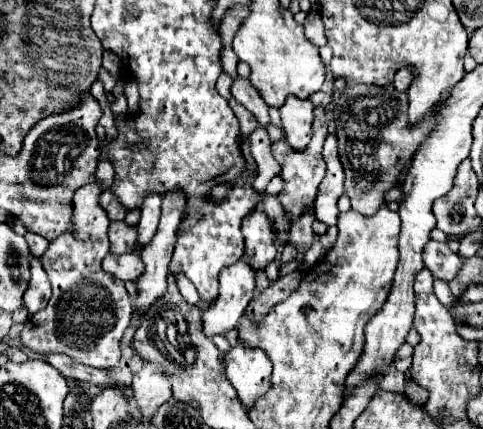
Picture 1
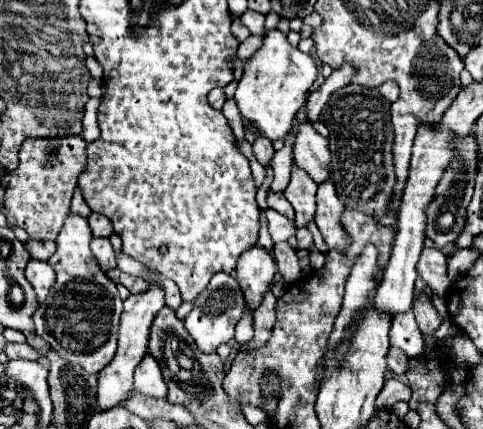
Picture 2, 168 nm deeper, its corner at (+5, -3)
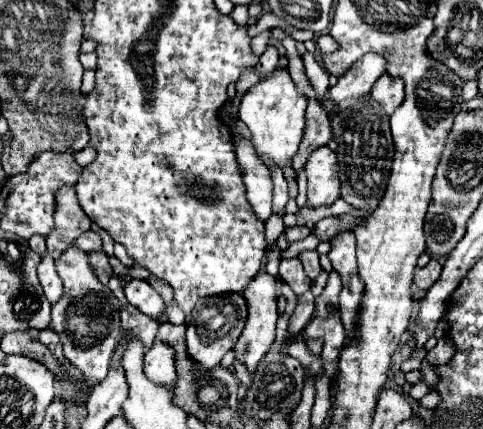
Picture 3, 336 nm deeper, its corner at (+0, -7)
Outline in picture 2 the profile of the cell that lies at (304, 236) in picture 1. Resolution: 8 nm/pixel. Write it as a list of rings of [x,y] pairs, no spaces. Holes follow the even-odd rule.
[[[293,164],[291,182],[285,188],[285,198],[295,208],[295,226],[305,226],[307,222],[313,220],[315,192],[317,192],[317,184],[307,176],[307,172],[303,172]]]

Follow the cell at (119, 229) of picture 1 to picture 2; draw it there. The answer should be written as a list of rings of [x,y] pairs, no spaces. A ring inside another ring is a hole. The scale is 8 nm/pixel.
[[[93,238],[91,250],[93,250],[93,254],[95,254],[103,272],[115,268],[115,250],[113,250],[109,238]]]

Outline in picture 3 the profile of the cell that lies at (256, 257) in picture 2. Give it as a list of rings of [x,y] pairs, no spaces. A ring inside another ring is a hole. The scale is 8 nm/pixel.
[[[258,272],[258,276],[254,276],[250,280],[248,288],[244,290],[244,298],[246,298],[246,304],[248,304],[248,320],[246,320],[244,332],[240,334],[238,342],[234,344],[234,354],[236,354],[236,360],[240,364],[244,364],[250,374],[254,374],[262,356],[270,350],[270,346],[274,342],[274,334],[276,334],[276,320],[278,320],[276,278],[272,278],[266,272]]]

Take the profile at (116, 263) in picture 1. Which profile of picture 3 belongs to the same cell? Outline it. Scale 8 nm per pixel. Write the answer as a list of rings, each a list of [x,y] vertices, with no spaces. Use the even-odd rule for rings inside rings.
[[[132,280],[124,286],[124,292],[126,292],[126,298],[128,302],[138,308],[140,312],[144,312],[146,316],[158,320],[164,312],[164,300],[162,296],[144,280]]]

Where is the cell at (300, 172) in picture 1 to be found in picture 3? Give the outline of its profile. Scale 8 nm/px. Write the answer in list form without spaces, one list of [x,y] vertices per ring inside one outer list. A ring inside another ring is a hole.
[[[366,54],[338,78],[338,84],[330,88],[330,96],[336,104],[342,104],[352,98],[364,98],[370,94],[374,82],[384,72],[386,72],[386,60],[382,56]]]

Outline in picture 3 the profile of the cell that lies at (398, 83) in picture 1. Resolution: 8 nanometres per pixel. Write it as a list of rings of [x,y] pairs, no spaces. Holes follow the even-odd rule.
[[[386,72],[386,74],[382,74],[382,76],[376,80],[376,84],[372,86],[370,96],[372,96],[388,114],[392,114],[392,112],[402,104],[402,100],[404,100],[404,80],[394,78],[394,76],[388,76],[388,72]]]

